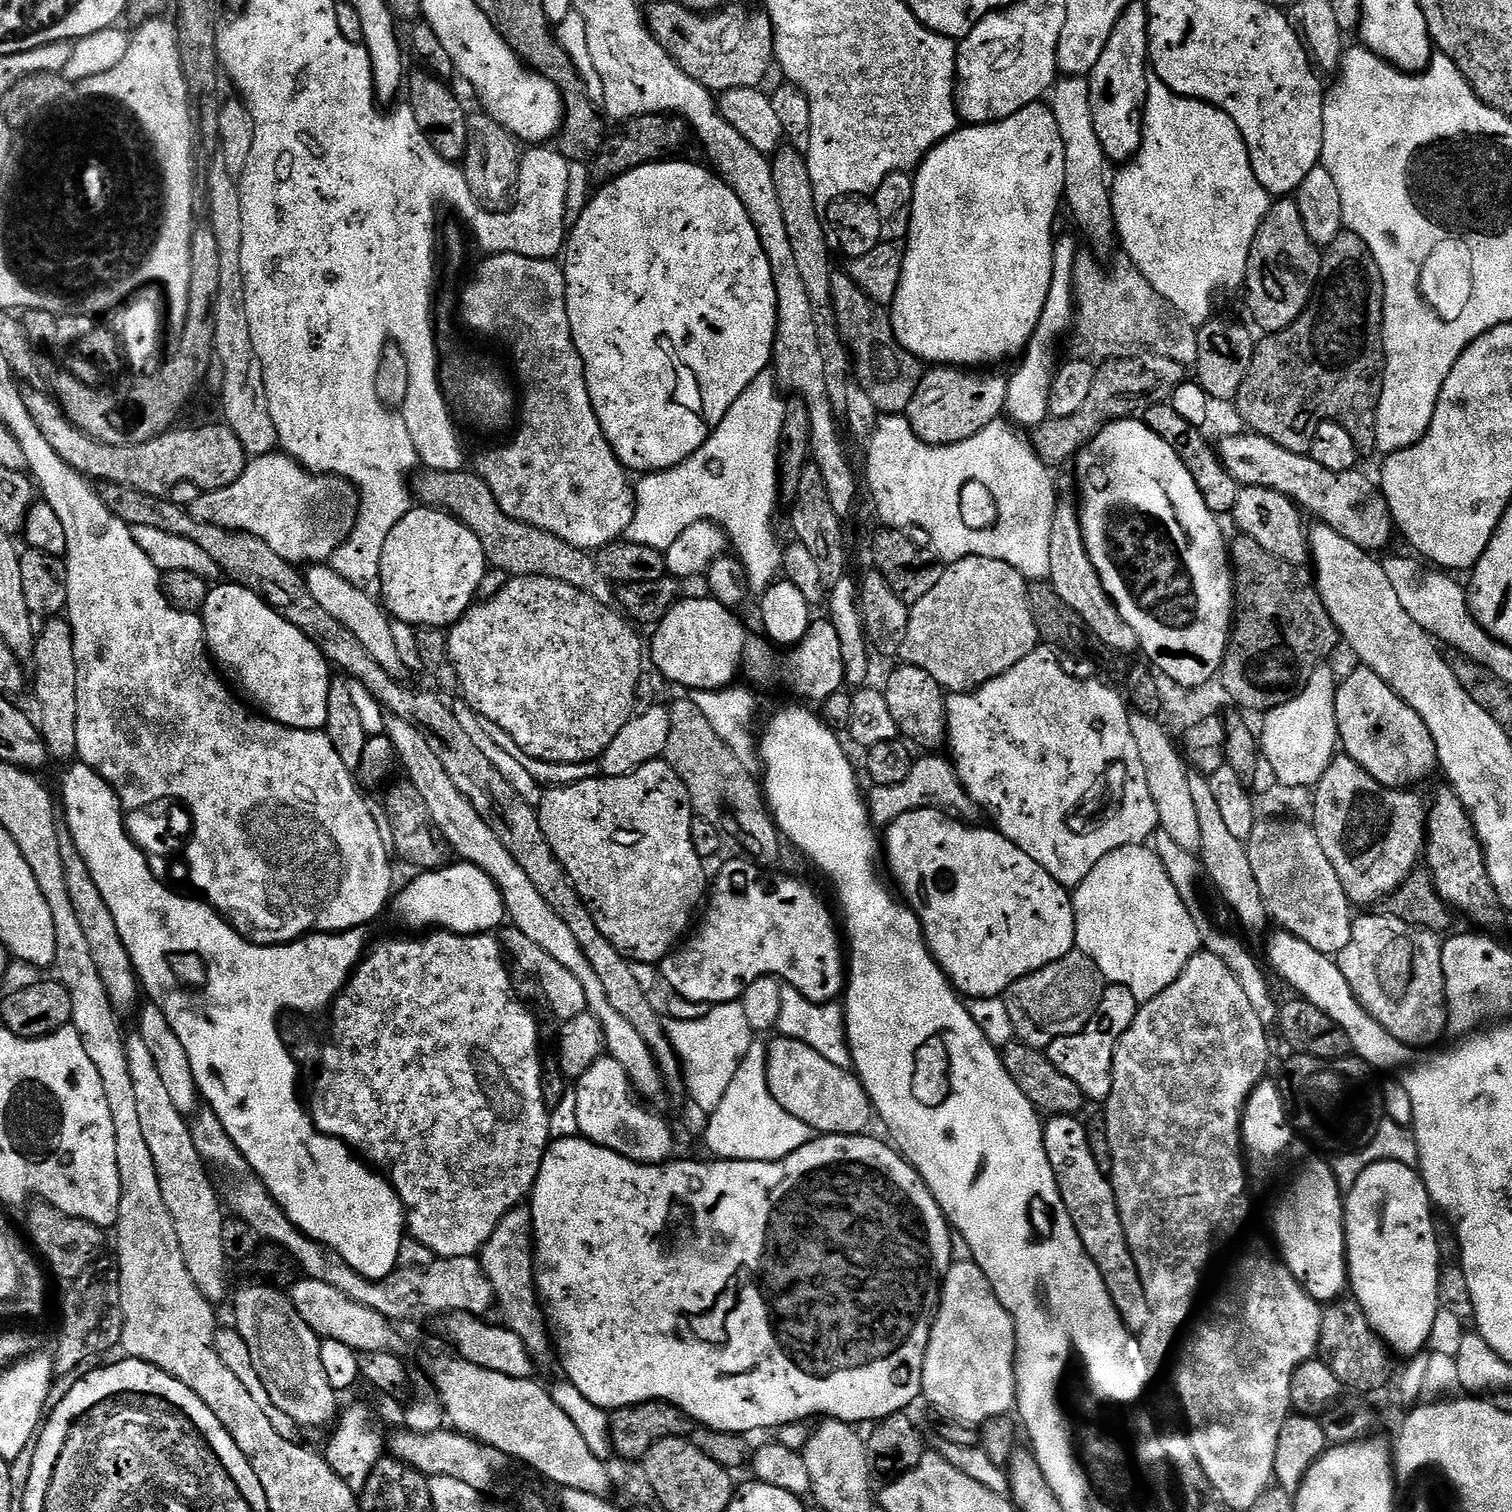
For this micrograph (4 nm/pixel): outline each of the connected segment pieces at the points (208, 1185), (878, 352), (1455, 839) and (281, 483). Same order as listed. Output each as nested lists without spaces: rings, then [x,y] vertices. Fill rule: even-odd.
[[[132,1034],[125,1039],[124,1050],[126,1063],[130,1066],[130,1079],[134,1082],[134,1099],[138,1105],[142,1135],[146,1137],[150,1155],[154,1158],[162,1202],[166,1202],[166,1210],[170,1210],[170,1222],[174,1222],[174,1234],[178,1234],[178,1246],[182,1246],[186,1270],[190,1278],[194,1278],[194,1286],[198,1286],[202,1298],[209,1300],[213,1306],[220,1306],[228,1296],[230,1267],[226,1250],[222,1250],[222,1222],[226,1219],[226,1212],[222,1207],[221,1193],[217,1185],[216,1188],[212,1185],[204,1159],[198,1150],[194,1150],[189,1121],[185,1113],[174,1106],[146,1042],[142,1042],[138,1034]]]
[[[844,270],[832,273],[832,305],[840,336],[850,345],[855,371],[857,368],[864,372],[866,379],[872,380],[866,384],[866,391],[874,402],[877,413],[907,413],[924,378],[925,369],[922,361],[906,351],[896,340],[891,315],[881,305],[875,304]]]
[[[1443,790],[1433,798],[1426,812],[1426,867],[1432,874],[1432,884],[1449,909],[1461,912],[1473,920],[1480,930],[1496,930],[1506,919],[1500,899],[1484,865],[1484,851],[1472,829],[1472,820],[1455,792]]]
[[[283,454],[249,459],[246,470],[242,478],[238,478],[238,482],[222,490],[203,493],[190,507],[195,520],[260,538],[262,542],[266,542],[266,546],[270,546],[270,550],[274,550],[274,554],[278,554],[278,558],[297,566],[311,566],[331,561],[336,548],[344,544],[351,534],[356,522],[357,509],[358,493],[347,480],[331,474],[309,472],[297,460]]]

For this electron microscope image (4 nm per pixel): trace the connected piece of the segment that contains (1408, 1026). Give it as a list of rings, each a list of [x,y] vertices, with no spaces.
[[[1383,914],[1357,915],[1352,922],[1352,937],[1340,952],[1338,963],[1360,1005],[1396,1040],[1409,1046],[1420,1046],[1416,1044],[1434,1043],[1440,1035],[1445,1035],[1448,1027],[1441,947],[1441,937],[1435,932],[1428,932],[1425,928],[1415,928],[1398,918]]]

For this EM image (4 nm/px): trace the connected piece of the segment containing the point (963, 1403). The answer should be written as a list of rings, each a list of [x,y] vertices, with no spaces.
[[[972,1260],[949,1263],[938,1288],[932,1328],[922,1366],[923,1399],[928,1399],[949,1421],[969,1426],[985,1424],[990,1418],[1009,1415],[1016,1406],[1016,1331],[1007,1310],[998,1302],[992,1283]]]

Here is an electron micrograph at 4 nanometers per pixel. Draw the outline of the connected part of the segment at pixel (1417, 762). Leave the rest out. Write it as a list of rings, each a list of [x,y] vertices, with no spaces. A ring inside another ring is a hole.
[[[1363,666],[1339,681],[1336,689],[1336,734],[1343,755],[1350,757],[1374,782],[1387,788],[1411,789],[1437,771],[1436,747],[1426,722],[1374,670]]]

